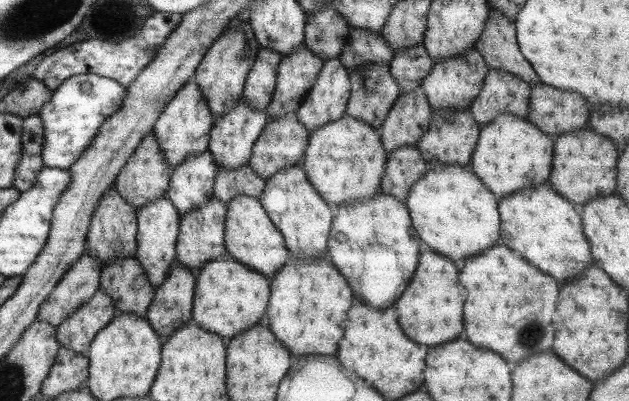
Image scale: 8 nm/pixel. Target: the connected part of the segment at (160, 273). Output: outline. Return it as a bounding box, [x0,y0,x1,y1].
[134,197,180,289]

